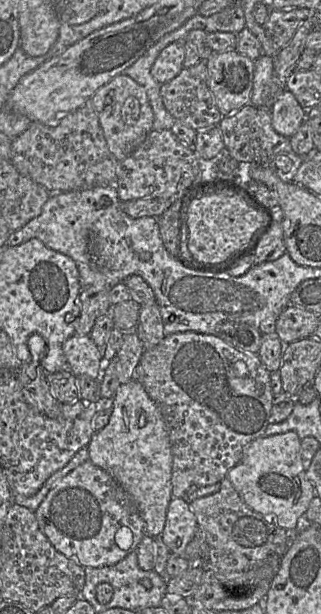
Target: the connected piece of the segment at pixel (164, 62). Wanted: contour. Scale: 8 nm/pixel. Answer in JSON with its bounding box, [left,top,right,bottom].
[151,41,184,84]

